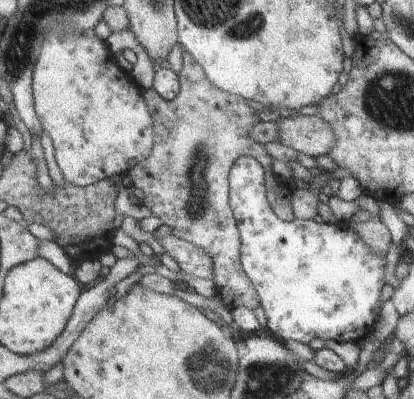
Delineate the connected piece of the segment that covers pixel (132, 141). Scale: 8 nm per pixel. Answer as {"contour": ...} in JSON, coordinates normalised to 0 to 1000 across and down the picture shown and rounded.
{"contour":[[[133,60],[109,88],[80,188],[77,228],[104,323],[126,348],[143,424],[169,459],[205,471],[256,446],[295,444],[370,383],[374,303],[348,228],[319,195],[316,175],[271,133],[227,73],[193,78],[179,63]]]}

